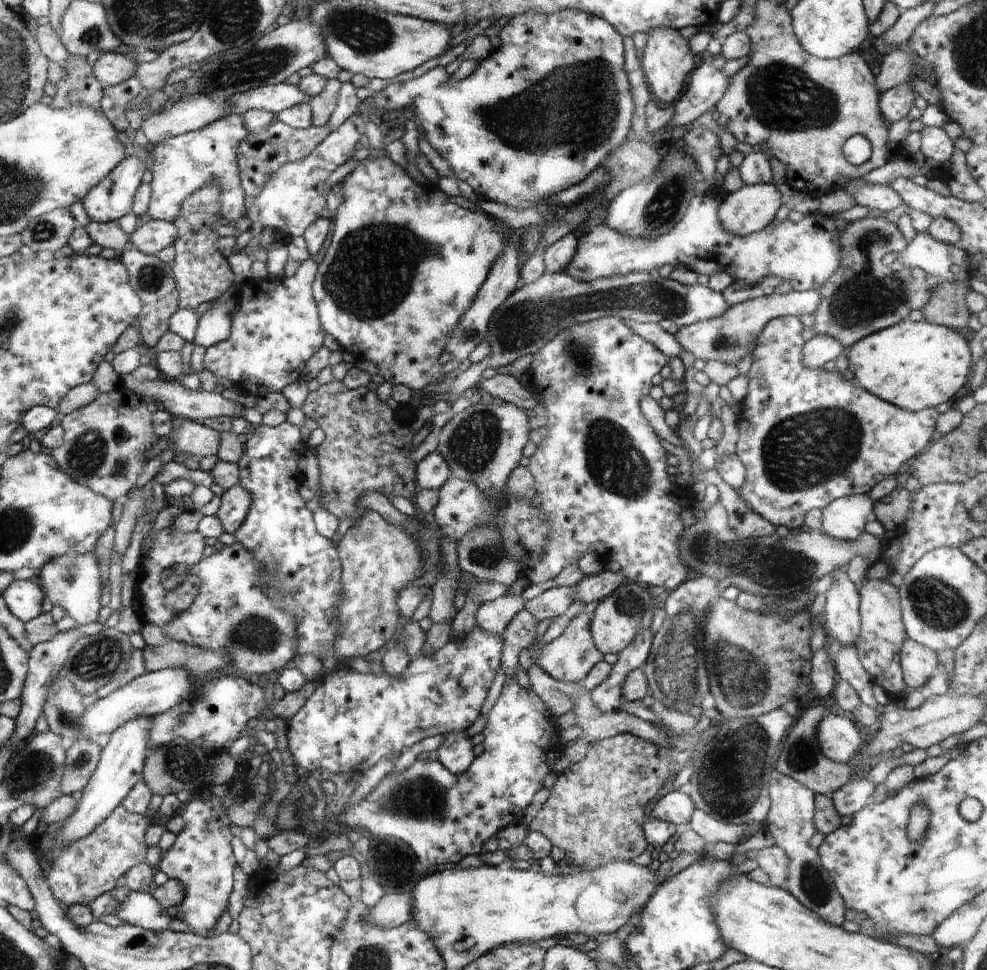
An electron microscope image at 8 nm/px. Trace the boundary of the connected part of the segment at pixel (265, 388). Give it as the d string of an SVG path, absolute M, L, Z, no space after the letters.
M311 256L290 278L280 276L276 279L256 279L238 285L236 304L231 310L229 337L225 341L205 348L203 368L210 370L218 379L226 378L233 382L239 392L254 394L257 400L265 397L268 392L281 392L286 385L304 380L304 367L308 364L309 358L322 348L325 335L312 290L317 265L318 259Z

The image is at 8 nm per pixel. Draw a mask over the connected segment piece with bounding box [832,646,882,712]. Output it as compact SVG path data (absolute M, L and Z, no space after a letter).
M842 647L838 655L832 655L833 664L837 670L838 679L852 685L856 690L861 702L873 708L875 712L880 712L882 706L876 703L872 695L874 685L871 676L864 670L860 662L857 650L852 647Z

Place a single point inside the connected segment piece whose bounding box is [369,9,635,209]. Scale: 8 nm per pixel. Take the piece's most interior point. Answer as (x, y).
(558, 80)

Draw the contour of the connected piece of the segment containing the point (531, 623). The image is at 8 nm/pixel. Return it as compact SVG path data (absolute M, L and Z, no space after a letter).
M525 608L508 623L502 636L503 647L501 650L501 666L505 670L507 679L516 676L519 654L538 640L537 624L535 616Z

